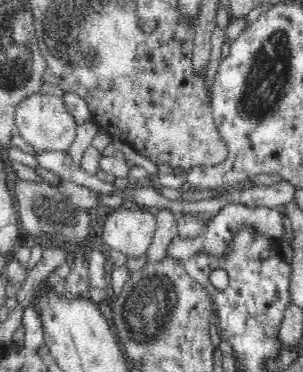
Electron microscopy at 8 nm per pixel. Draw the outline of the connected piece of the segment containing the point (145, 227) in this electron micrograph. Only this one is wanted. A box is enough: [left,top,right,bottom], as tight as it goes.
[103,205,156,258]

